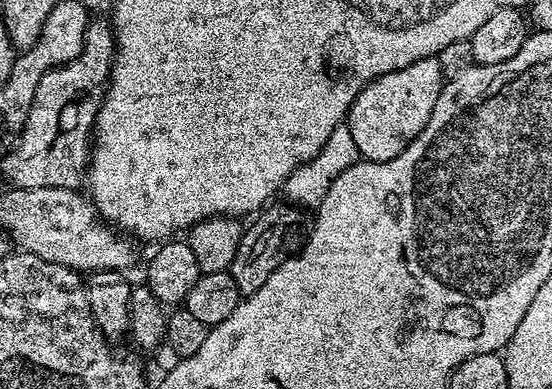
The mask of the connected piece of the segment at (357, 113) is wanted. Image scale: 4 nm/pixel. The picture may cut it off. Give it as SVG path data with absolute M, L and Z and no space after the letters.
M425 57L400 71L380 75L356 99L344 124L352 131L358 156L363 161L387 161L396 159L424 131L428 119L432 119L432 107L440 99L444 78L437 57Z

